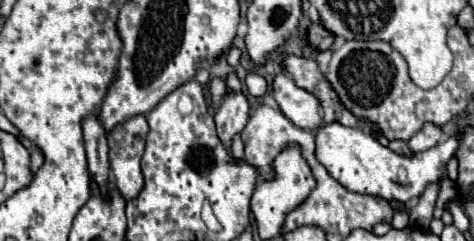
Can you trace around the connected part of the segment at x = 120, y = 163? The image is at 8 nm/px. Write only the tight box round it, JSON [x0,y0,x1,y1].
[109,115,149,199]

